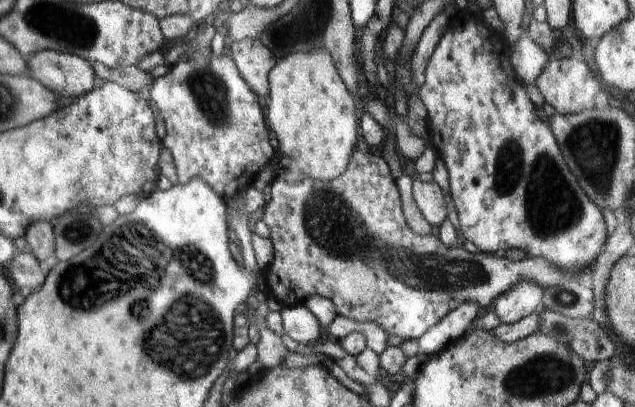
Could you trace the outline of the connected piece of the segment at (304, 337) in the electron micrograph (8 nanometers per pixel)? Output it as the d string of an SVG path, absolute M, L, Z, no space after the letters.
M304 305L285 307L282 311L284 334L302 345L314 345L323 340L323 330L314 315Z

